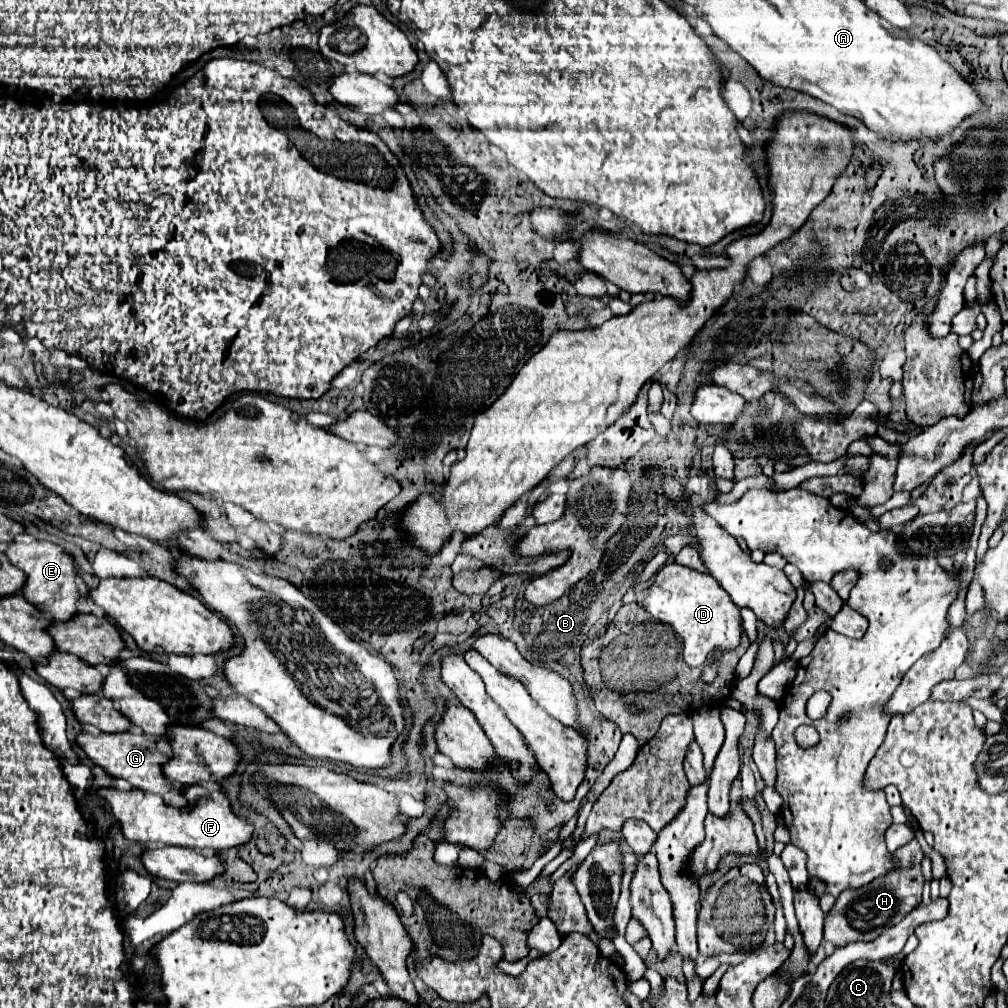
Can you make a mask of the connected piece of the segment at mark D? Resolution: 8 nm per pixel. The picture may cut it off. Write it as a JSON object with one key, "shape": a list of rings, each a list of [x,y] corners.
{"shape":[[[677,563],[665,565],[641,603],[653,617],[671,625],[683,639],[683,657],[689,667],[703,665],[715,653],[725,653],[741,643],[743,617],[723,587],[711,577]]]}

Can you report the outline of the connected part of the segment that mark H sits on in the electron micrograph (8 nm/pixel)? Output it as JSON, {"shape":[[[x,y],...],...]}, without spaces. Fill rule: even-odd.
{"shape":[[[911,841],[895,851],[901,867],[891,871],[889,875],[861,887],[855,891],[843,891],[837,899],[831,913],[825,917],[825,941],[835,947],[843,947],[853,941],[873,941],[879,937],[879,931],[885,927],[897,925],[907,913],[911,913],[921,903],[921,893],[925,885],[925,877],[921,871],[923,851],[919,841]]]}

